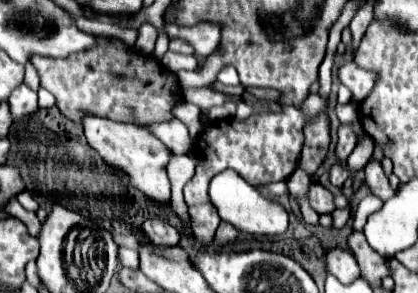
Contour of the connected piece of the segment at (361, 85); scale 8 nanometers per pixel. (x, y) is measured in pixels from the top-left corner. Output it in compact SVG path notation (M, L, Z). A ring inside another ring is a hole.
M354 60L346 63L344 67L340 67L338 77L340 77L342 85L346 85L352 91L352 103L362 103L378 81L376 71L362 69L356 65Z

